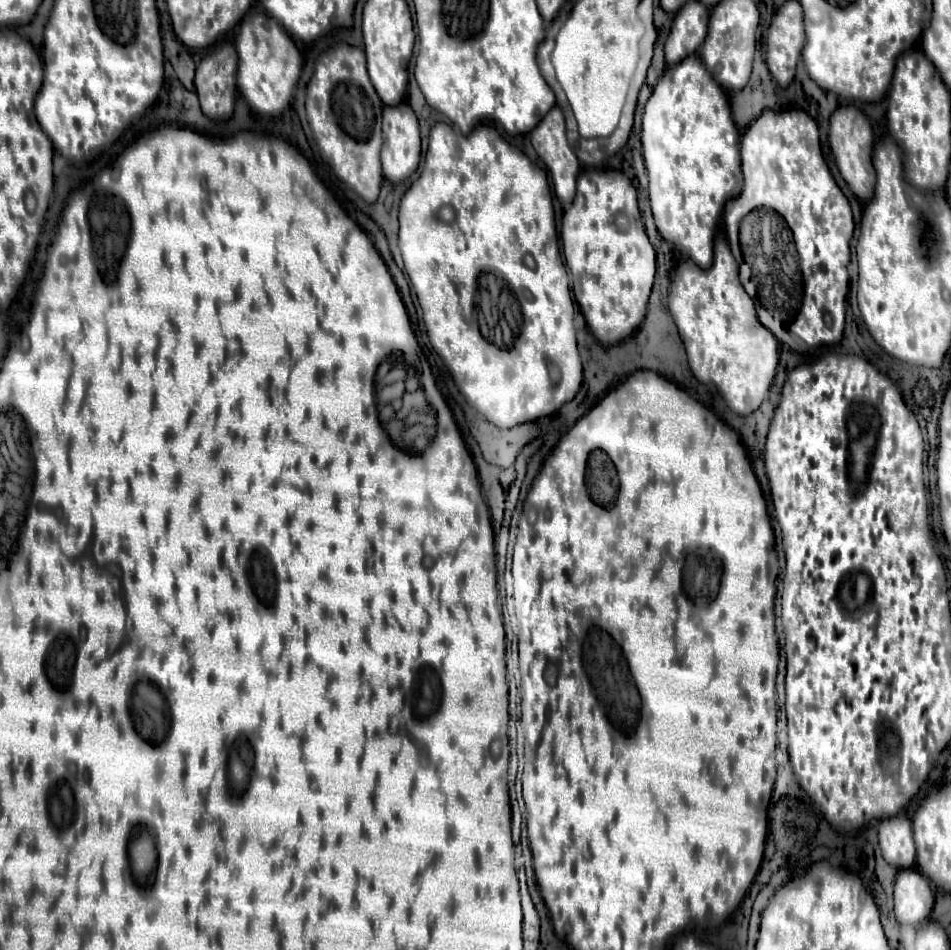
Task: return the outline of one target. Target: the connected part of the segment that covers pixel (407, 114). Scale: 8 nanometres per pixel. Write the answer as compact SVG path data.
M403 101L383 109L383 175L391 183L405 181L419 165L421 135L413 109Z

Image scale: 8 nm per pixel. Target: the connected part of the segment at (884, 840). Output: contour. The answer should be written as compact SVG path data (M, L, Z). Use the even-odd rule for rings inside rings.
M895 815L889 819L881 819L879 829L879 847L883 859L899 869L907 869L915 865L915 845L911 821L907 815Z

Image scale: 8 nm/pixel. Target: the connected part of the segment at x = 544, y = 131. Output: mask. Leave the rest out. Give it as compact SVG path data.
M553 107L533 129L531 143L551 175L555 195L561 203L571 203L575 195L575 179L579 161L565 137L565 117L561 107Z

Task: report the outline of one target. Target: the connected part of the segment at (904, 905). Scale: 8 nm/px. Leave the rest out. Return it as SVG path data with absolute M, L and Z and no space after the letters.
M913 867L913 871L899 871L897 873L897 879L895 879L895 917L901 925L925 923L931 915L933 901L935 901L935 897L933 897L929 879L925 879L925 875L921 875L915 867Z

